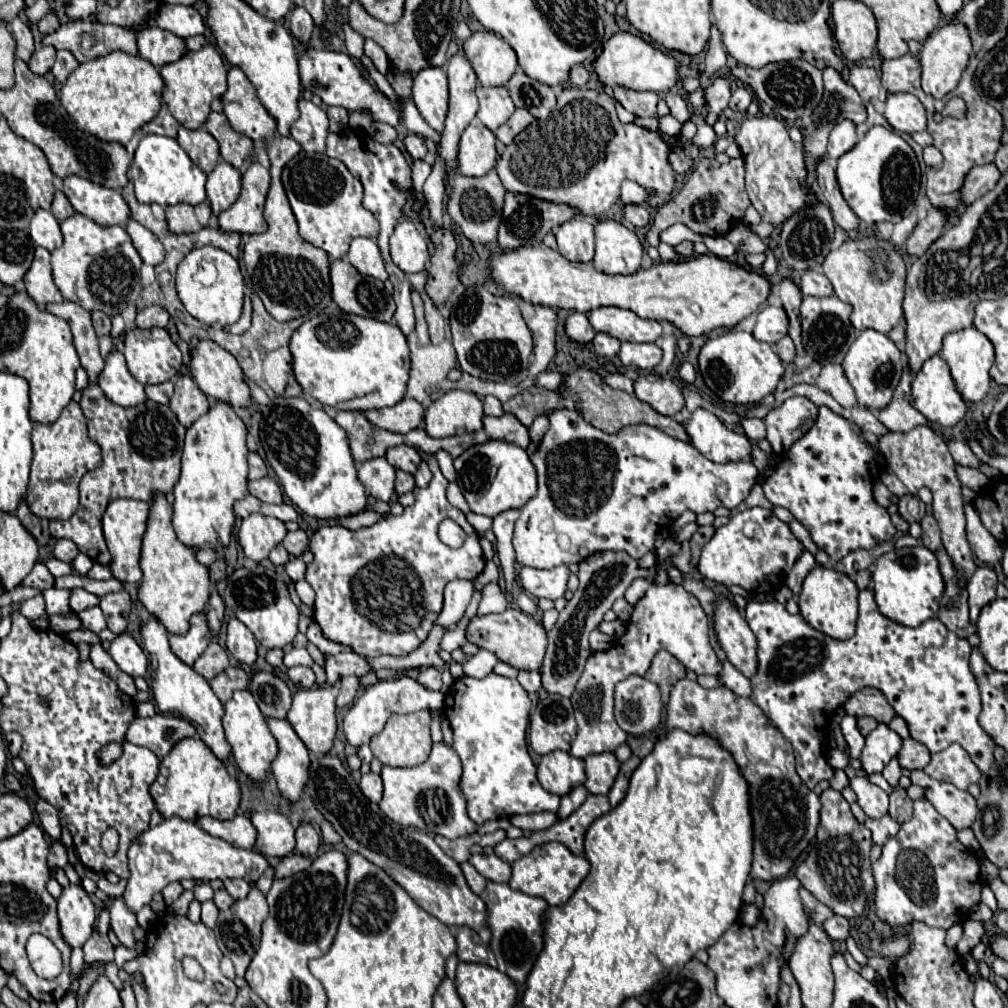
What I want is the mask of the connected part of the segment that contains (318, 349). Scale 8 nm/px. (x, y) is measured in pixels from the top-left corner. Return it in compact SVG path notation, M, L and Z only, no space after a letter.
M355 314L313 316L291 336L293 374L303 392L337 410L371 410L397 404L409 380L409 346L403 332L373 318Z

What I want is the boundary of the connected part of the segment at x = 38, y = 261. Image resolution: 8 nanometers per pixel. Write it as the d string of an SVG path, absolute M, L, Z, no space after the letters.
M45 248L35 250L33 264L31 264L29 272L25 274L23 282L25 282L27 294L35 300L35 304L41 310L45 310L47 304L63 302L63 296L51 276L51 252L49 250L45 250Z

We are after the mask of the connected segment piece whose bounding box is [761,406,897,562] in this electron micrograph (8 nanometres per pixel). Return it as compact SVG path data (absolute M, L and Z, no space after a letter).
M821 406L811 430L779 456L773 476L761 486L765 498L773 506L791 510L809 530L813 542L837 562L851 550L873 548L897 532L887 510L871 494L869 462L873 458L875 450L865 442L859 426Z

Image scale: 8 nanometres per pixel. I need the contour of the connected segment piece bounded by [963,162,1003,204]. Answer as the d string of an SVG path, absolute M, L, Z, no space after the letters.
M991 162L991 164L983 164L973 168L973 172L969 172L969 180L965 180L965 188L963 188L963 196L965 196L965 204L975 202L977 198L981 198L985 192L989 192L1001 178L1003 174L999 172L999 168Z

